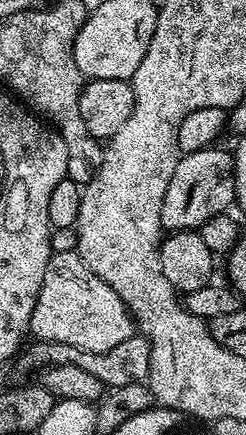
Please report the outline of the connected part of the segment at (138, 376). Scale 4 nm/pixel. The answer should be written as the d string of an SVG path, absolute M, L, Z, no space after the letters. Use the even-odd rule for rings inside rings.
M141 334L125 338L113 350L108 352L86 352L77 346L65 346L63 342L48 342L48 340L35 340L28 343L18 353L19 368L23 372L31 372L34 368L46 370L62 364L76 364L81 370L93 374L93 378L100 380L108 389L120 388L146 381L151 372L151 343ZM31 344L31 345L30 345Z

